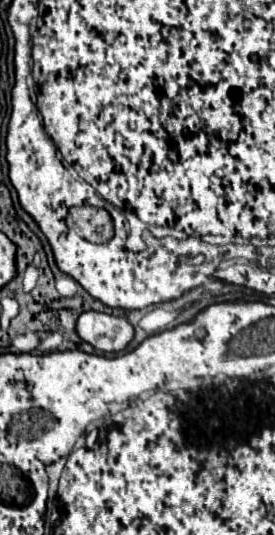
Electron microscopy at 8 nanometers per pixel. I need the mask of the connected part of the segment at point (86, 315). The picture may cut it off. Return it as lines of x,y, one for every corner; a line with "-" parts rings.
82,312
76,320
76,334
102,352
120,352
134,336
134,328
126,318
104,312

